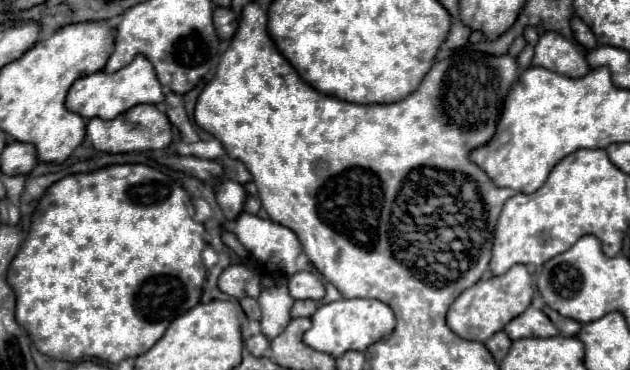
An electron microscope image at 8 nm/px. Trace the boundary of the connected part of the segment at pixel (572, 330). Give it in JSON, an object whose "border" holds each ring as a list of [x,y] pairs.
{"border":[[[548,306],[544,308],[544,312],[546,312],[546,316],[550,316],[550,320],[554,320],[556,328],[560,330],[562,336],[578,336],[578,328],[582,328],[580,322],[570,320],[570,318],[564,318],[564,316],[560,316],[556,310],[552,310]]]}

